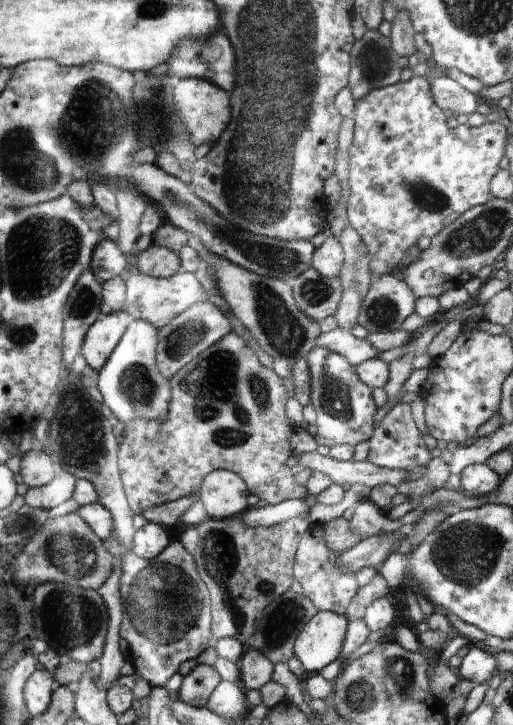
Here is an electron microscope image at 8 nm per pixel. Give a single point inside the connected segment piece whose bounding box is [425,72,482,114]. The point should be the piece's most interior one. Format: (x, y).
(450, 95)

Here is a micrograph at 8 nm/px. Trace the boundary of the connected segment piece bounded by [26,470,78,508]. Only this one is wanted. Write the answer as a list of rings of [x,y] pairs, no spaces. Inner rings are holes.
[[[58,472],[54,482],[50,482],[44,488],[32,488],[28,492],[28,504],[34,508],[56,508],[62,502],[68,502],[74,498],[76,492],[76,476],[70,472]]]

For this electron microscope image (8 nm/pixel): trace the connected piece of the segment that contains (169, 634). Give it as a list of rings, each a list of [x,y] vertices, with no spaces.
[[[172,542],[156,560],[138,560],[138,554],[132,550],[124,558],[116,558],[116,566],[124,570],[122,574],[122,596],[126,604],[126,618],[122,626],[122,636],[130,642],[132,662],[136,672],[148,680],[152,686],[164,688],[170,678],[178,672],[180,664],[194,660],[208,648],[210,640],[210,600],[204,582],[196,572],[192,556],[182,548],[180,542]]]

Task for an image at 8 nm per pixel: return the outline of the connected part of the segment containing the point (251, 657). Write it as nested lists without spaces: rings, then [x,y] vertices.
[[[250,648],[237,662],[240,668],[240,678],[238,684],[242,682],[242,690],[260,690],[267,682],[272,680],[274,665],[260,651]]]

